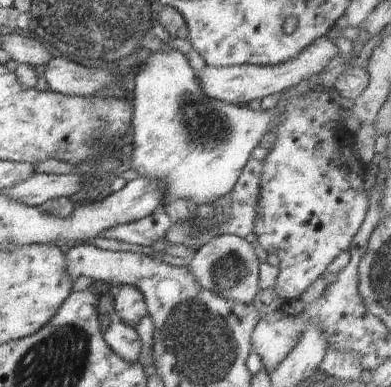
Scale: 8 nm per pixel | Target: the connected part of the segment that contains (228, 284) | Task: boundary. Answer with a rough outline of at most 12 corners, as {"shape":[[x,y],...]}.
{"shape":[[237,234],[211,238],[191,256],[197,283],[254,301],[259,262]]}

